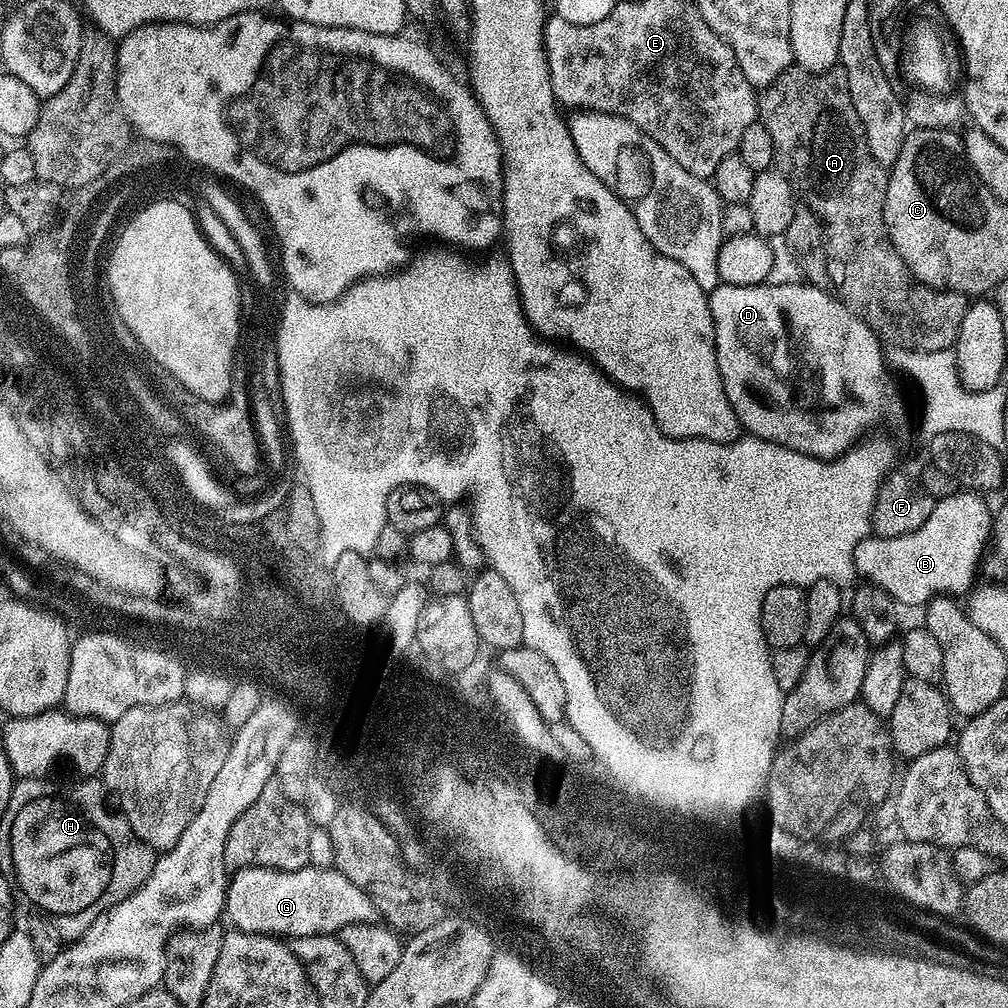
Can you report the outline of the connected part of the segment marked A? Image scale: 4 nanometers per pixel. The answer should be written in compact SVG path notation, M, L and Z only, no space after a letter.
M795 66L789 68L770 87L759 93L758 120L759 123L766 126L766 130L770 130L770 138L774 138L775 167L788 179L793 192L796 193L796 213L788 227L786 242L792 247L793 254L796 255L803 279L814 285L815 288L829 292L835 300L842 301L855 316L862 318L862 322L866 322L876 331L876 335L880 337L881 341L887 342L889 345L891 345L890 343L896 344L892 346L897 349L910 352L933 352L934 350L952 348L958 338L962 318L966 318L966 310L970 303L969 297L962 295L961 292L945 292L924 284L906 266L906 262L902 262L902 258L894 250L884 225L884 203L886 202L889 169L880 164L878 158L874 158L874 154L870 154L870 146L866 144L866 130L862 130L862 118L858 118L858 110L854 110L854 98L850 98L850 82L846 78L844 69L837 66L828 72L808 72L805 68Z

